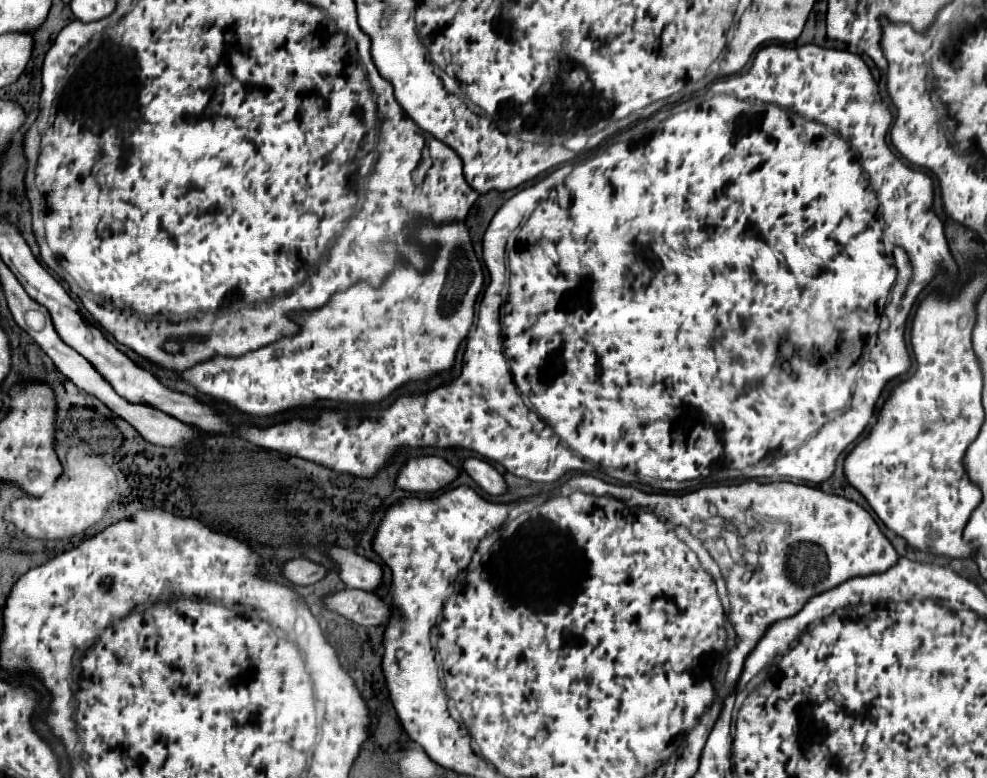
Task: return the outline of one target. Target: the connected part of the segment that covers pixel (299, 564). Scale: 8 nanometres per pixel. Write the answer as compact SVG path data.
M293 559L285 563L283 575L295 585L313 585L327 575L327 567L309 559Z

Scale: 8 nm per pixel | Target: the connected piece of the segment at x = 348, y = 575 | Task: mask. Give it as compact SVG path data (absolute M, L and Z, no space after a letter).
M331 547L329 557L337 563L337 573L347 587L375 591L383 585L383 569L379 563L341 547Z

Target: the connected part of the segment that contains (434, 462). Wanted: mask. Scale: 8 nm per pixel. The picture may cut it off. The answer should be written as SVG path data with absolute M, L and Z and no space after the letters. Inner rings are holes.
M441 457L409 459L397 477L397 487L409 493L435 493L459 477L459 471Z

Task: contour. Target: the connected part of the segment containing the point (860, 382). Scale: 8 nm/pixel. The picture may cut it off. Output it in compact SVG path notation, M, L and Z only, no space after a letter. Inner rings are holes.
M813 43L801 47L769 45L759 49L749 71L712 83L701 97L691 97L658 111L639 125L621 131L607 149L581 163L573 163L569 175L565 175L565 167L561 167L535 185L521 189L501 205L483 237L483 261L491 281L479 303L477 329L467 339L461 375L451 385L423 395L403 395L389 409L371 411L361 421L359 415L325 409L315 423L293 419L269 429L243 425L237 435L259 447L301 457L337 473L349 473L363 479L373 479L401 449L459 447L493 459L509 473L535 483L555 483L569 471L589 471L591 463L629 469L639 477L673 479L681 483L681 489L687 489L693 481L703 485L703 477L709 479L709 483L733 483L771 475L793 477L815 485L827 481L835 473L837 457L869 425L873 407L885 385L895 377L905 375L911 367L905 347L905 323L913 301L939 275L949 275L949 281L959 277L957 263L943 233L943 223L931 209L933 181L921 170L907 167L887 147L885 135L894 121L894 114L890 105L883 104L888 103L875 93L875 81L867 65L849 51L827 49ZM889 291L893 291L893 297L891 303L885 305ZM881 313L887 315L889 327L877 333L875 347L869 353L863 353L869 337L853 335L853 331L849 331L853 327L849 327L847 319L863 319L857 329L863 331L871 329L871 325L879 325ZM839 335L851 337L841 343ZM825 353L835 353L833 361L825 359ZM521 395L529 397L533 411L525 405Z

